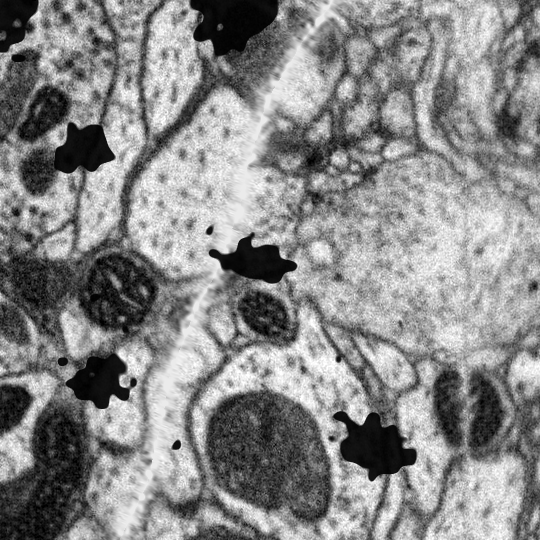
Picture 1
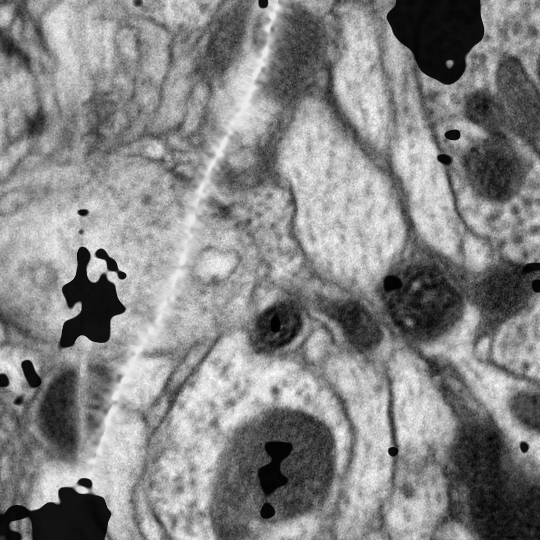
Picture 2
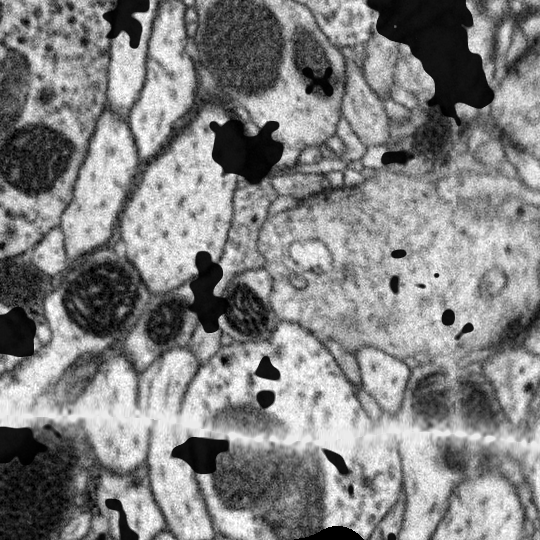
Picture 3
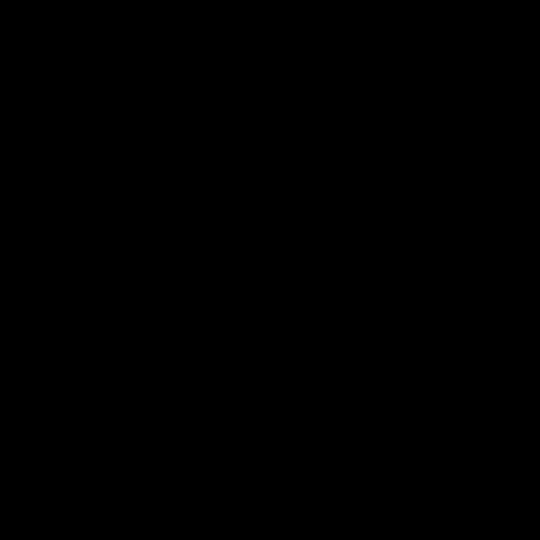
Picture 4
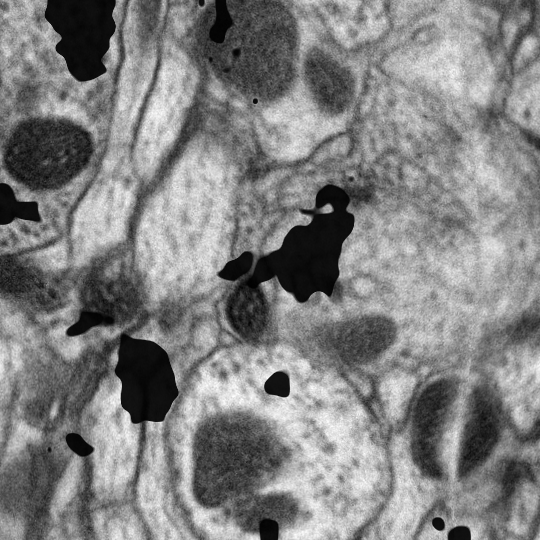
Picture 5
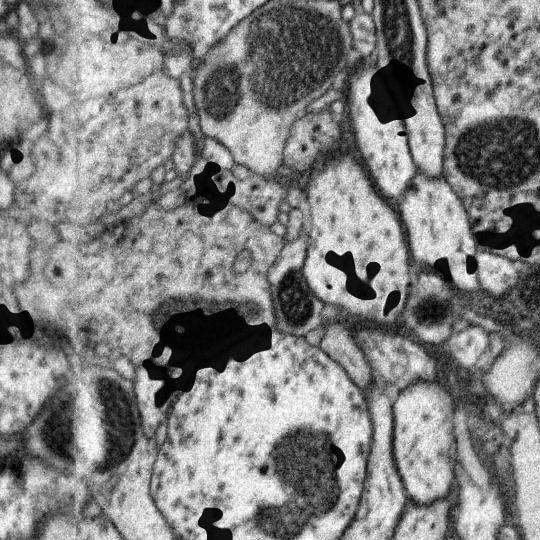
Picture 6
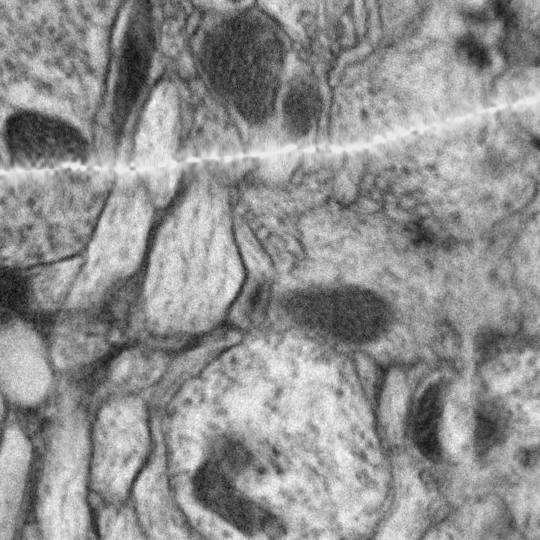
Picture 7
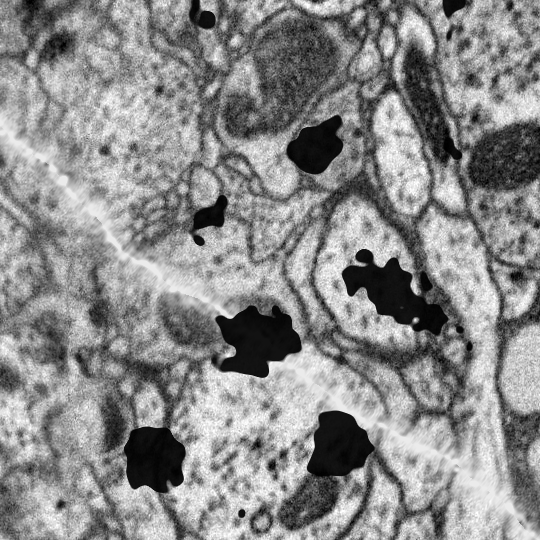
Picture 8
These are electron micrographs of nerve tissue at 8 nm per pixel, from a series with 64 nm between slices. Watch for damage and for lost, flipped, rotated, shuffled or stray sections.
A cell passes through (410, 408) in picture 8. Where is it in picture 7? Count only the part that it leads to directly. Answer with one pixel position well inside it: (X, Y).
(186, 364)

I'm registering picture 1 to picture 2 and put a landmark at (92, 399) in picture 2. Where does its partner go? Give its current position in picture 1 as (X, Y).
(455, 401)

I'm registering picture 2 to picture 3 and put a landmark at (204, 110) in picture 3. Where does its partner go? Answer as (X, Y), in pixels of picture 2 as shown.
(323, 119)

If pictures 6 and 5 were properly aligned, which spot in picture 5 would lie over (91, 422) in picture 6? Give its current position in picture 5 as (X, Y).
(446, 426)

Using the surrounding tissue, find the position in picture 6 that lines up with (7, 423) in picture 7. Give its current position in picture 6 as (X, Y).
(535, 424)

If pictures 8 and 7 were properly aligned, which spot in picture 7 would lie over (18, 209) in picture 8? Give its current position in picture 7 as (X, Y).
(525, 211)

